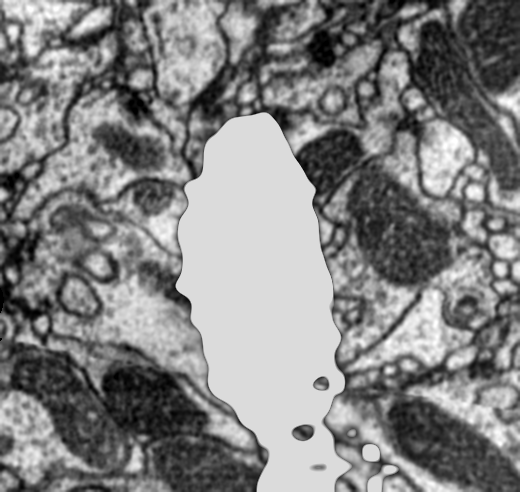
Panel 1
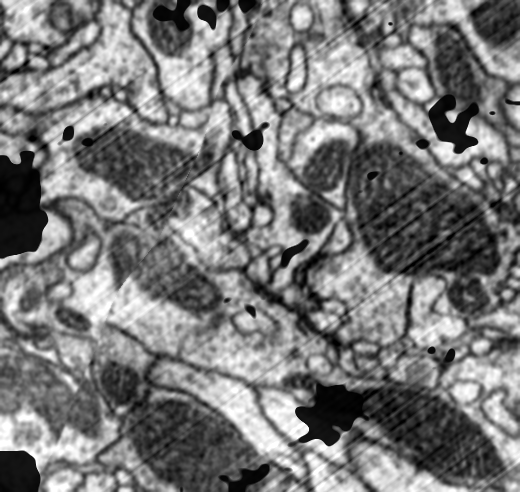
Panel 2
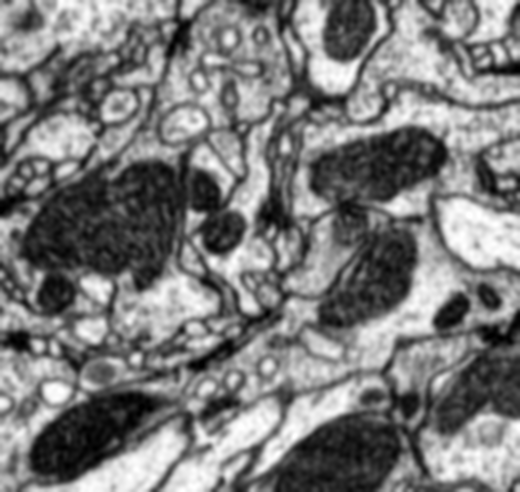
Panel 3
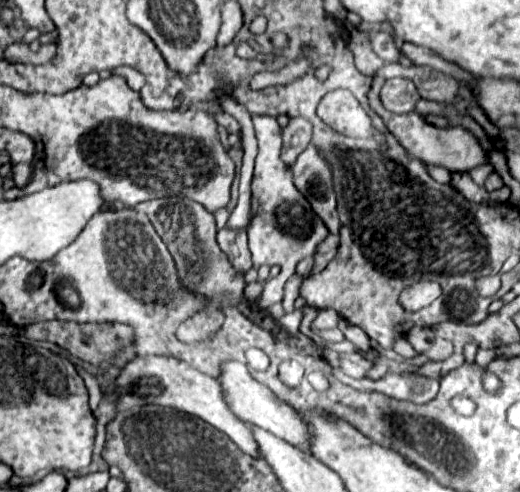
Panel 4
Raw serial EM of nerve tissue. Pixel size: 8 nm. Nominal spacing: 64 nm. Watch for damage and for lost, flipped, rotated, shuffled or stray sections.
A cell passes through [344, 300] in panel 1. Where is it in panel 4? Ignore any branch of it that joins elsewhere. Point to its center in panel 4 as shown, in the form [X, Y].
[328, 320]

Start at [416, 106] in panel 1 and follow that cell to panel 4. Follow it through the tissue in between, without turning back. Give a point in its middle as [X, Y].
[399, 95]

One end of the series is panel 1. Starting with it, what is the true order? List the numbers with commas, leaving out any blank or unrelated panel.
1, 2, 3, 4

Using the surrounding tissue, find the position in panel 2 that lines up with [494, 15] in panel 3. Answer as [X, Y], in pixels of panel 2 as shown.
[24, 14]

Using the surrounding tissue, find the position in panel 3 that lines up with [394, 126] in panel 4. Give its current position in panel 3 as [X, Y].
[128, 137]

